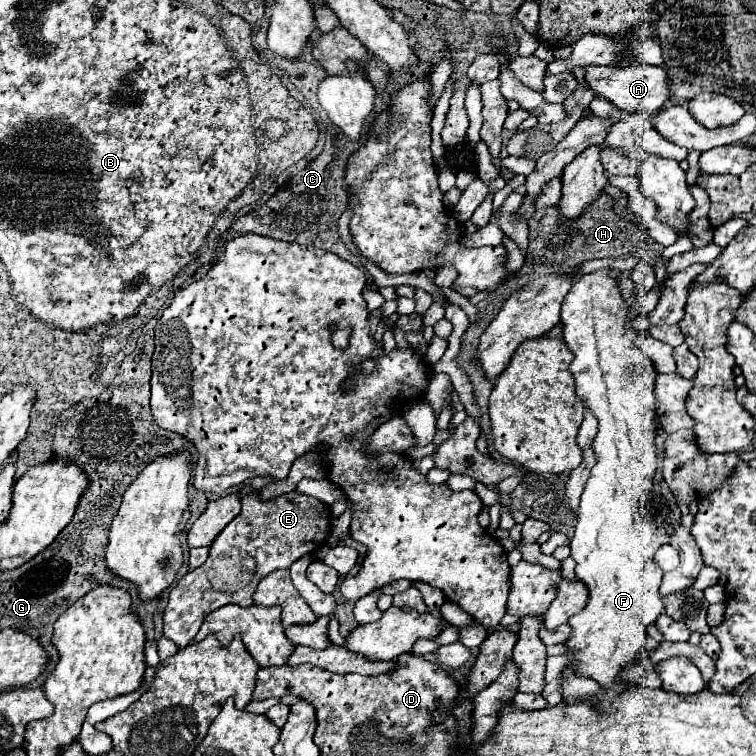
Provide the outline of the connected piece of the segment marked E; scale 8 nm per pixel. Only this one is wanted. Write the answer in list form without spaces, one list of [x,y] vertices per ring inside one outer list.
[[[260,490],[246,494],[242,498],[242,512],[216,536],[208,560],[200,568],[190,570],[170,592],[164,610],[164,636],[178,648],[188,646],[212,610],[226,604],[252,606],[256,586],[266,574],[290,568],[300,556],[312,554],[328,542],[330,518],[330,508],[324,502],[298,492],[270,500],[262,500]]]

